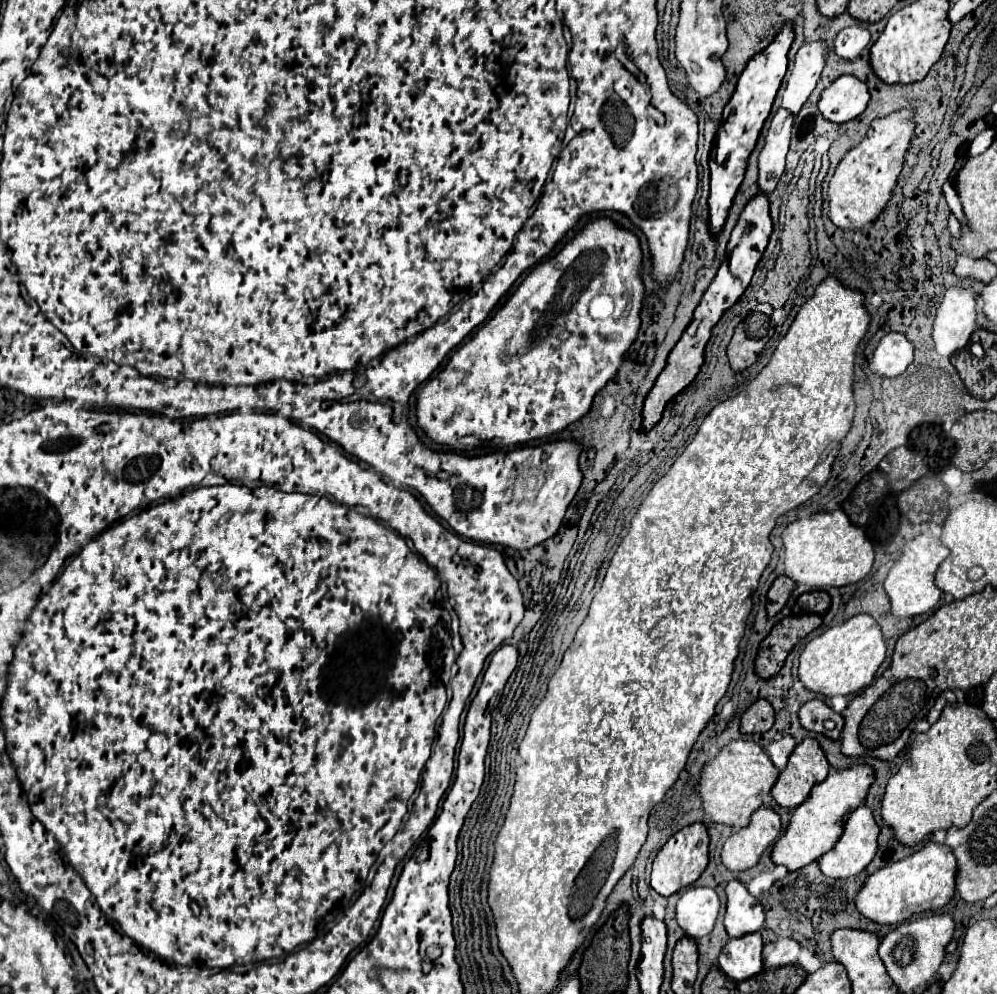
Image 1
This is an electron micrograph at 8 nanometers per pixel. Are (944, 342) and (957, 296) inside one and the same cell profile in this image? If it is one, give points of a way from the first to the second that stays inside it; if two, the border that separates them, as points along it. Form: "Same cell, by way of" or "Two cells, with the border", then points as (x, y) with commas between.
Same cell, by way of (955, 319)

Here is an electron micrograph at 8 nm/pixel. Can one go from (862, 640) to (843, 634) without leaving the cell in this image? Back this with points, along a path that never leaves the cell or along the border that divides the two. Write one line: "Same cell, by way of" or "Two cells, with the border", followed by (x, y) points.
Same cell, by way of (863, 637)

